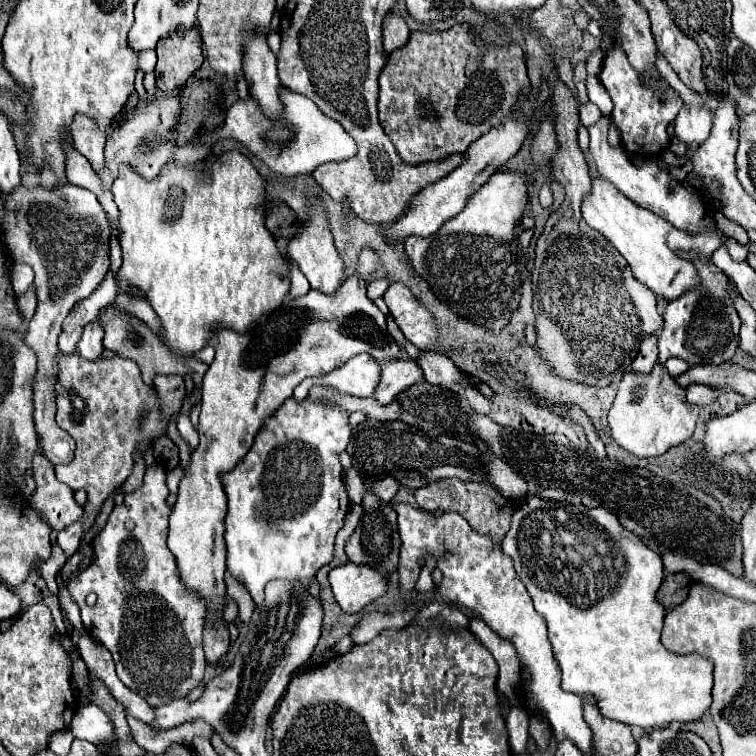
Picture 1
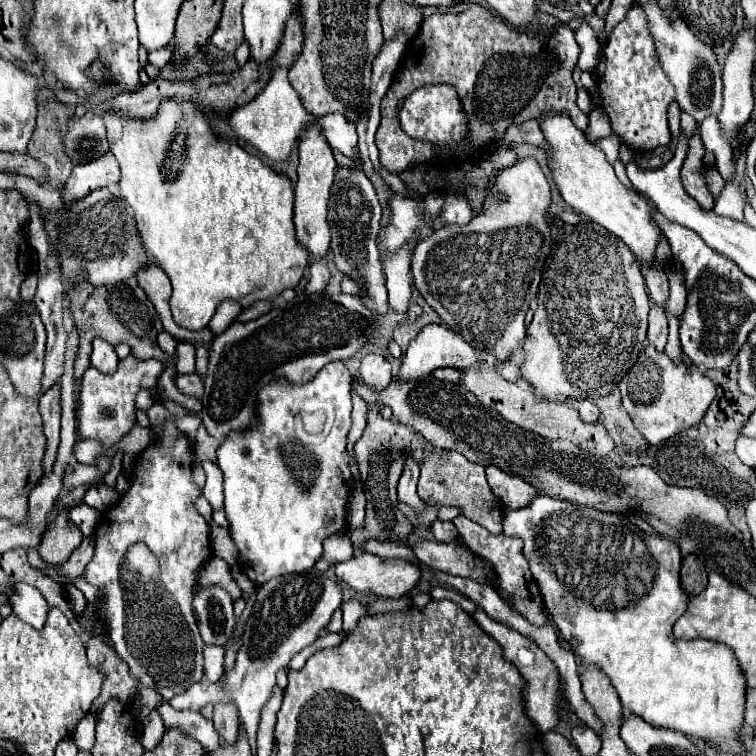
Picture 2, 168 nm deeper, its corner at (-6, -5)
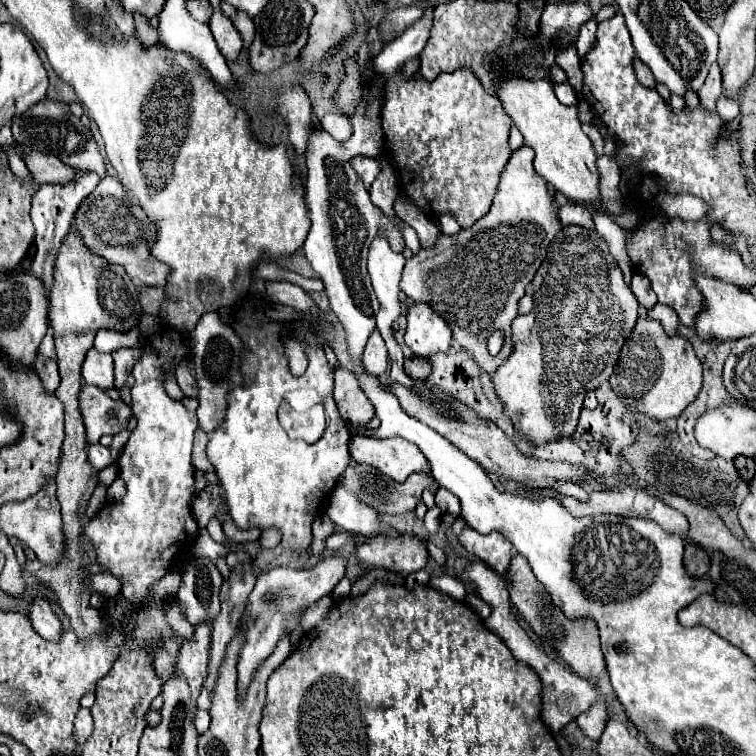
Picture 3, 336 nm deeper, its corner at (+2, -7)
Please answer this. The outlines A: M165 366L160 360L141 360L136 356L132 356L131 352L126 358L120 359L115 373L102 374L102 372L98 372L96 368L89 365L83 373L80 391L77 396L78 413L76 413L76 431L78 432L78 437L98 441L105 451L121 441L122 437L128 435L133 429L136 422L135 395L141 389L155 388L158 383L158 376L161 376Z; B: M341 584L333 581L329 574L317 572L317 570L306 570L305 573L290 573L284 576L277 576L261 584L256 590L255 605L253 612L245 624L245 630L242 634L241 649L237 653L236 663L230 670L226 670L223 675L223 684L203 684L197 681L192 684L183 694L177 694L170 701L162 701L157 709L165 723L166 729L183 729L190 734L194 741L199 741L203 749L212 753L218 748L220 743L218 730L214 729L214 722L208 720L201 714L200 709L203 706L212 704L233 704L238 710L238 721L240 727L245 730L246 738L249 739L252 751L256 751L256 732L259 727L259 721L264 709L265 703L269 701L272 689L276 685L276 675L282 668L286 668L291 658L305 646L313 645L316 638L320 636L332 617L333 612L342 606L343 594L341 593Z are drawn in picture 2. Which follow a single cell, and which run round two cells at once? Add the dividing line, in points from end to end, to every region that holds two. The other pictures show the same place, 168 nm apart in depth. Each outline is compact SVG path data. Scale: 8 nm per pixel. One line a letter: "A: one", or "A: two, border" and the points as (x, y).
A: one
B: two, border (169, 702), (178, 710), (195, 709), (199, 711)

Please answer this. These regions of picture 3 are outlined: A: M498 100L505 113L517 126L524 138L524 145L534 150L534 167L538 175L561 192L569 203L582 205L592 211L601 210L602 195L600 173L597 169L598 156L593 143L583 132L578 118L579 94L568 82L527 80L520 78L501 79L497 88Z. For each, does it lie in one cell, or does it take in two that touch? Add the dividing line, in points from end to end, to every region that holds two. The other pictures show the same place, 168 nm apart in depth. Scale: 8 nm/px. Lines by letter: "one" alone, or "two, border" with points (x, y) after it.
A: two, border (554, 84), (554, 95), (565, 105), (575, 105)

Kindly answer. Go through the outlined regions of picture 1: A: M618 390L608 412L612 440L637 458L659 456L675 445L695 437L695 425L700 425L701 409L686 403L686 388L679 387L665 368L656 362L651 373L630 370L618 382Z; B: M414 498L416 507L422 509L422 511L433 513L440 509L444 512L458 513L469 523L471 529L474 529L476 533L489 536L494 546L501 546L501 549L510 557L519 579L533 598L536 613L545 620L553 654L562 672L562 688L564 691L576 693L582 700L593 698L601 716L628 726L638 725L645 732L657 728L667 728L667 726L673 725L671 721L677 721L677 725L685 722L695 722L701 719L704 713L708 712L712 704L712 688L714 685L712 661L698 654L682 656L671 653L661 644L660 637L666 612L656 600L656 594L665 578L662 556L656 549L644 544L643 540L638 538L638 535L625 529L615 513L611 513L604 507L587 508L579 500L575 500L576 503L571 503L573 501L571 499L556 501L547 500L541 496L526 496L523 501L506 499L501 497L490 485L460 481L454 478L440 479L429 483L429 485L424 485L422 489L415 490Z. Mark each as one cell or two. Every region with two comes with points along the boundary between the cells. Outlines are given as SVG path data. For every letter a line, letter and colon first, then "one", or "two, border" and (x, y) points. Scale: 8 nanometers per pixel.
A: one
B: two, border (521, 501), (513, 513), (510, 525), (500, 542), (501, 545)

